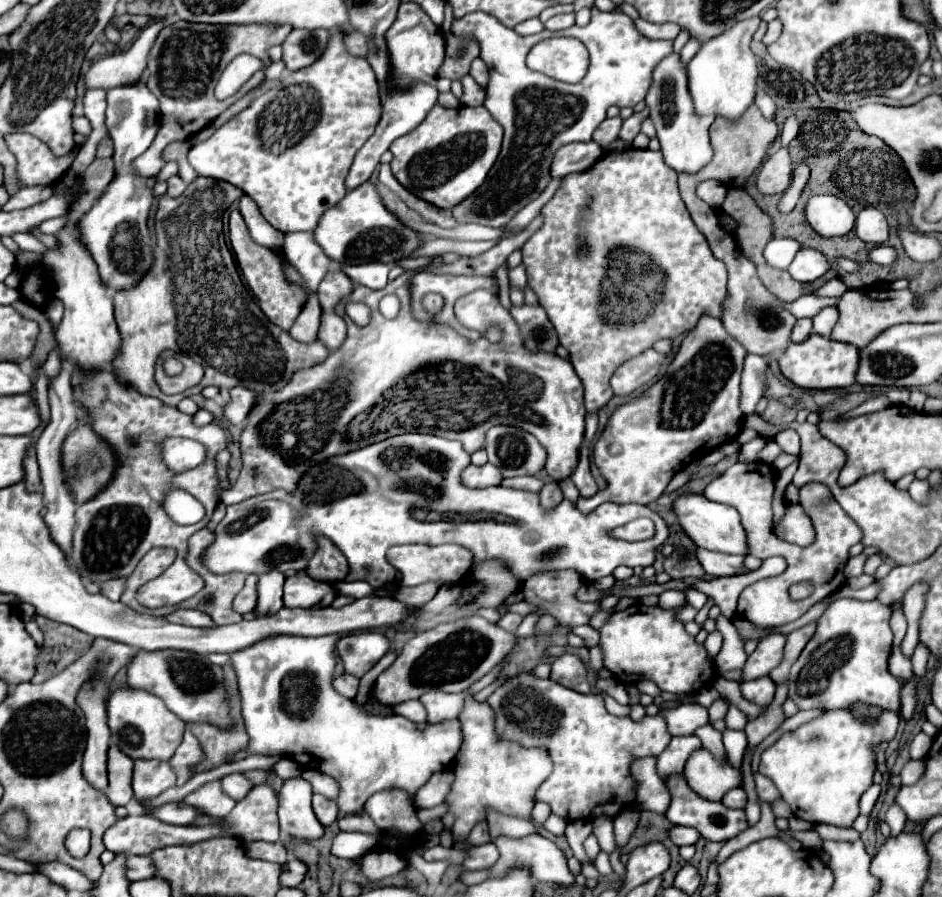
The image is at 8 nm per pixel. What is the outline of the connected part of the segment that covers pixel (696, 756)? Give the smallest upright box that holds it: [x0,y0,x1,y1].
[684,749,740,801]

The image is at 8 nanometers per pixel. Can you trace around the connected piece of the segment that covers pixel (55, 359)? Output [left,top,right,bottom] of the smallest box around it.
[44,349,62,383]

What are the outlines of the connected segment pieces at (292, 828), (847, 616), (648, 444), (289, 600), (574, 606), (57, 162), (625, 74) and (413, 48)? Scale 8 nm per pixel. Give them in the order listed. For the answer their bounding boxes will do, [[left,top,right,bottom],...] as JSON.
[[280,779,324,841],[788,599,902,711],[576,317,746,515],[284,571,336,609],[522,569,602,627],[8,133,80,187],[452,11,672,227],[386,3,444,87]]

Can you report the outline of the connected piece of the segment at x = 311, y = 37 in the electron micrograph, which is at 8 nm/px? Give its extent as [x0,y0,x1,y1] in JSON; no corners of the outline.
[282,29,330,71]

